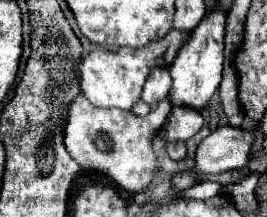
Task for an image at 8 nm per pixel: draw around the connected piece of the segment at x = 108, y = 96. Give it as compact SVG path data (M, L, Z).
M169 31L163 39L157 39L141 49L121 47L117 51L95 49L85 55L81 63L81 91L83 95L95 103L97 107L117 107L129 111L139 99L143 91L143 83L153 67L169 67L187 37L185 31Z

